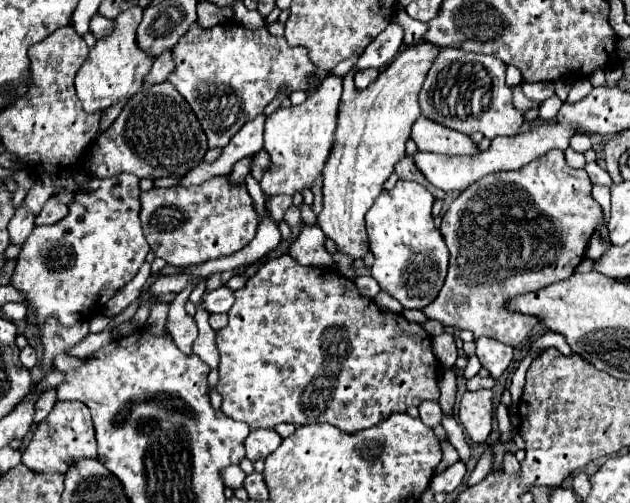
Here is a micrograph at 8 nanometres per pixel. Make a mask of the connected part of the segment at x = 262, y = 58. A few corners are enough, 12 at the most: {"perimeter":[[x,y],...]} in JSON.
{"perimeter":[[193,22],[167,80],[225,148],[285,88],[327,76],[307,48]]}

